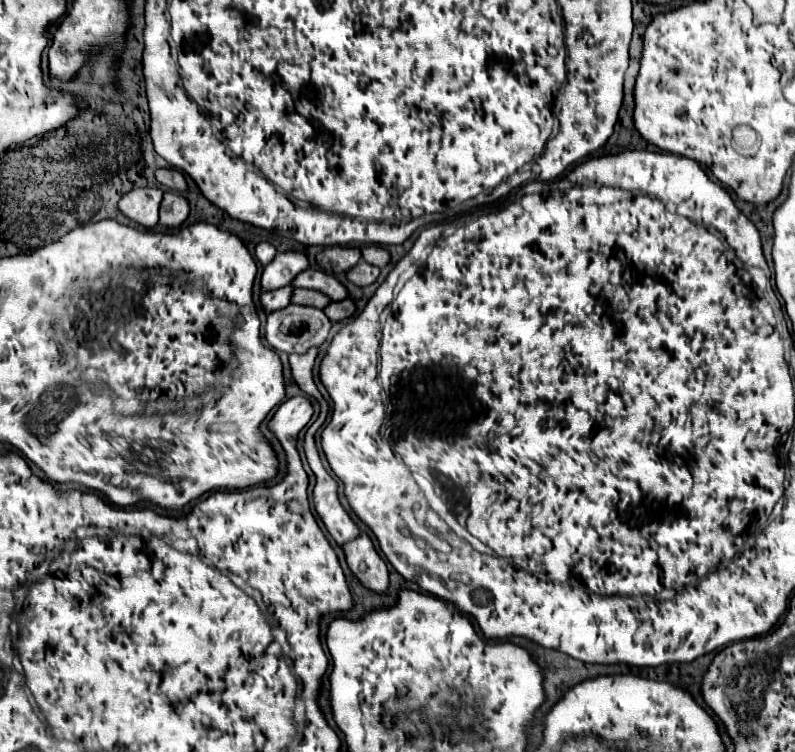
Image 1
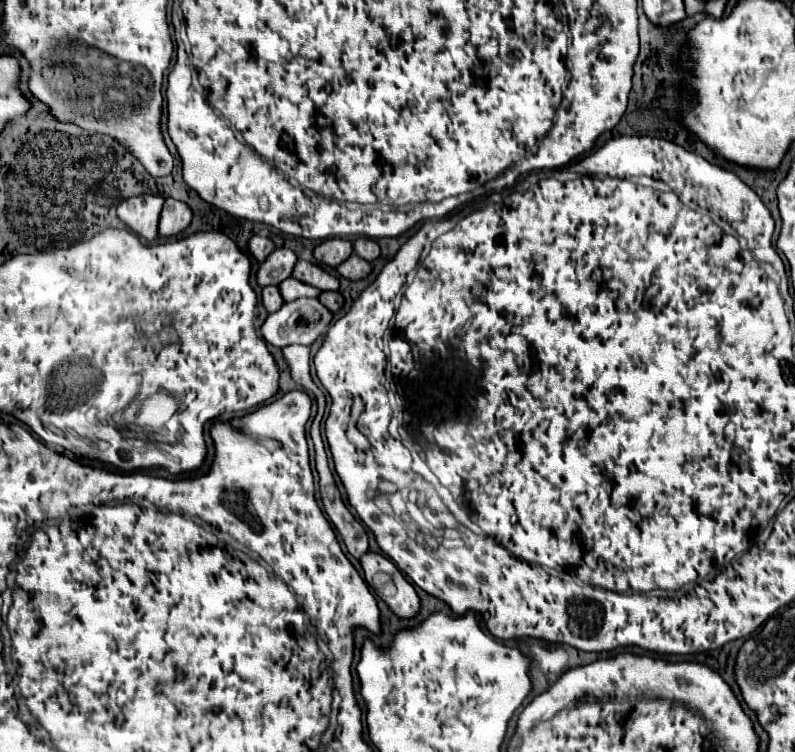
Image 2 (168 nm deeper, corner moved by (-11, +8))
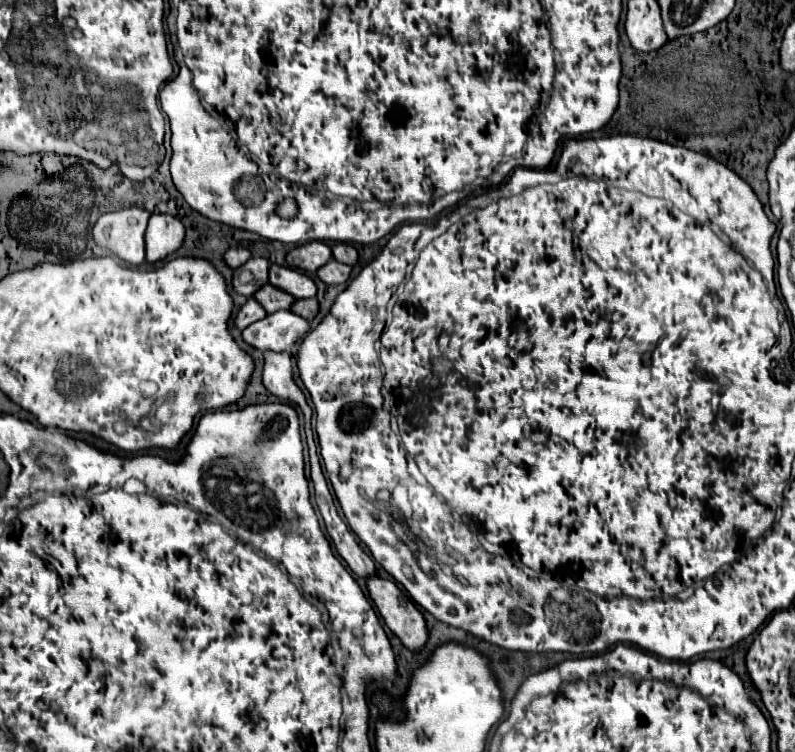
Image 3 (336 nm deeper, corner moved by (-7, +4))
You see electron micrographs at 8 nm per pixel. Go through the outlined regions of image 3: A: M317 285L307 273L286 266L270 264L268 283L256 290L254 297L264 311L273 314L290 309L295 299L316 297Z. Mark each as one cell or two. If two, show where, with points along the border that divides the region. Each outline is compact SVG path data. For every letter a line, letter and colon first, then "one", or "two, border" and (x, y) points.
A: two, border (268, 283), (282, 289), (296, 298)

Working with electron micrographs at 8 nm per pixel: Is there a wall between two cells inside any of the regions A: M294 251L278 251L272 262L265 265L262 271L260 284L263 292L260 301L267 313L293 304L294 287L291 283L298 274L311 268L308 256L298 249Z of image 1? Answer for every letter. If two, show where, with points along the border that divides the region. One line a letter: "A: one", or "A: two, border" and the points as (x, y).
A: two, border (290, 284), (276, 289), (263, 291)

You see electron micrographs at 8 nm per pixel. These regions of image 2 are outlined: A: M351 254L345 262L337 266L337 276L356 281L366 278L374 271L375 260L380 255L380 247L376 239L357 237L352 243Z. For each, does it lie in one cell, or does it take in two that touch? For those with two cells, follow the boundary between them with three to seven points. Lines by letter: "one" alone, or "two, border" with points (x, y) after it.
A: two, border (354, 254), (364, 259), (373, 264)

